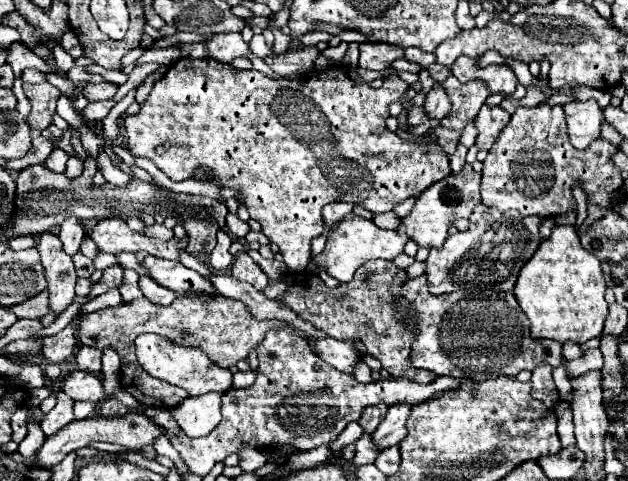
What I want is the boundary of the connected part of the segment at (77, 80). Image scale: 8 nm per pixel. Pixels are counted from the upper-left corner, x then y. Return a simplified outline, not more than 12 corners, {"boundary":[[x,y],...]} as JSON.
{"boundary":[[80,66],[68,70],[68,80],[74,84],[102,82],[102,76],[92,76]]}

